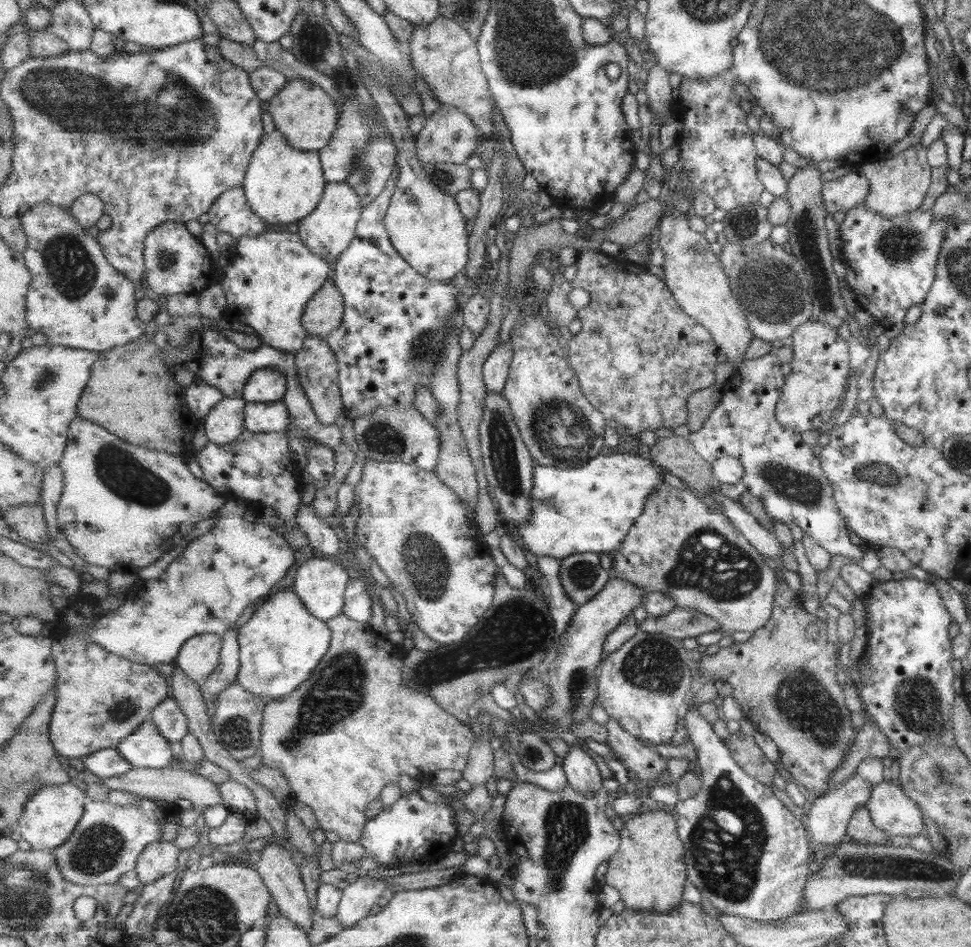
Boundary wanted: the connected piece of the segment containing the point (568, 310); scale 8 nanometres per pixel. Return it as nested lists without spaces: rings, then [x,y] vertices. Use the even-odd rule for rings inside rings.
[[[559,265],[557,273],[553,275],[553,283],[546,297],[546,306],[548,308],[547,320],[555,326],[569,326],[575,317],[578,316],[578,310],[569,300],[570,291],[573,289],[571,281],[565,278],[563,269],[565,266]]]

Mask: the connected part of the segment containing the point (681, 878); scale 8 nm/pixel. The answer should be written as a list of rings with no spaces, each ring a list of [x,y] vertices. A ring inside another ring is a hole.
[[[663,810],[636,814],[620,833],[620,851],[609,862],[605,883],[618,890],[625,908],[671,912],[682,903],[683,888],[689,882],[688,866],[684,861],[686,848],[678,832],[676,816]]]

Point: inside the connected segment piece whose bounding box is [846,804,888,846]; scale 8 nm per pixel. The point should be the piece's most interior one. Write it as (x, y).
(859, 828)

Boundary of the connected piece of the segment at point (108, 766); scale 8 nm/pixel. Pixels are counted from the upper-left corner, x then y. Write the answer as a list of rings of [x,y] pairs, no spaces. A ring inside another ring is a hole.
[[[116,748],[94,752],[82,761],[85,768],[99,779],[123,776],[134,767]]]

